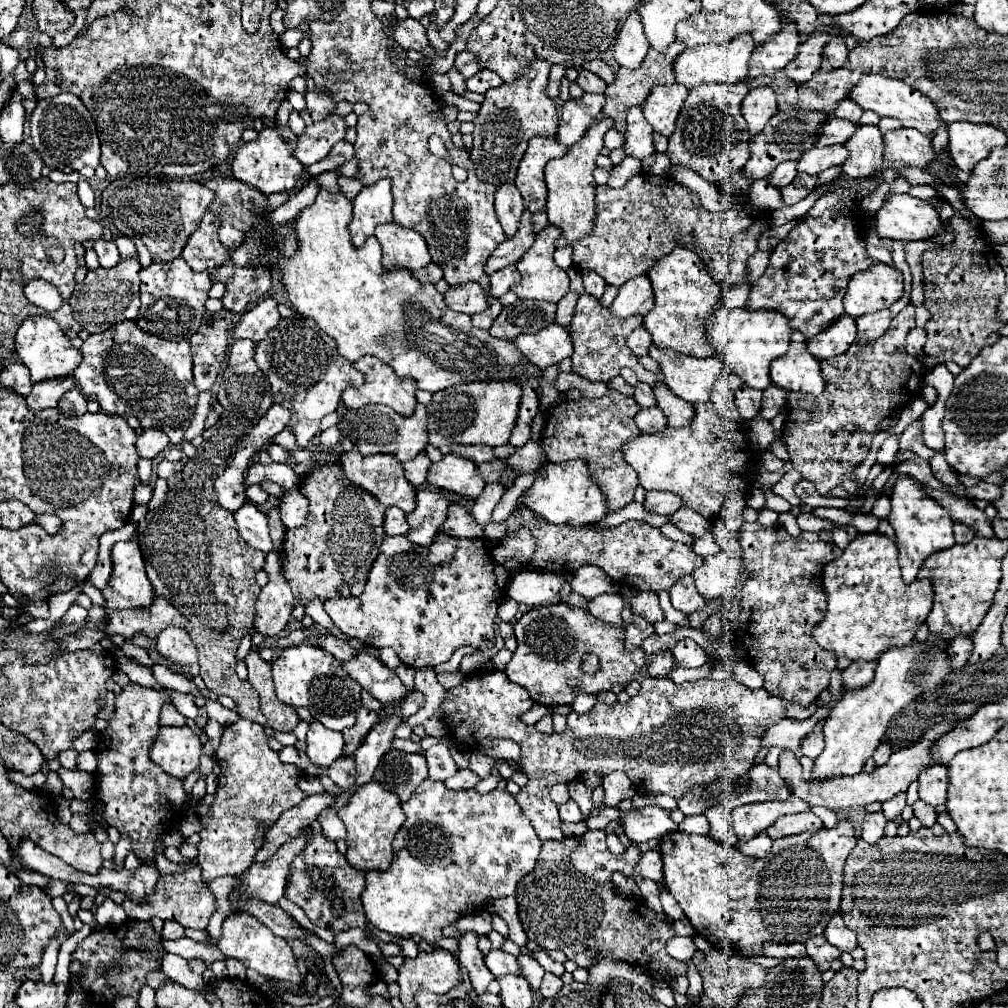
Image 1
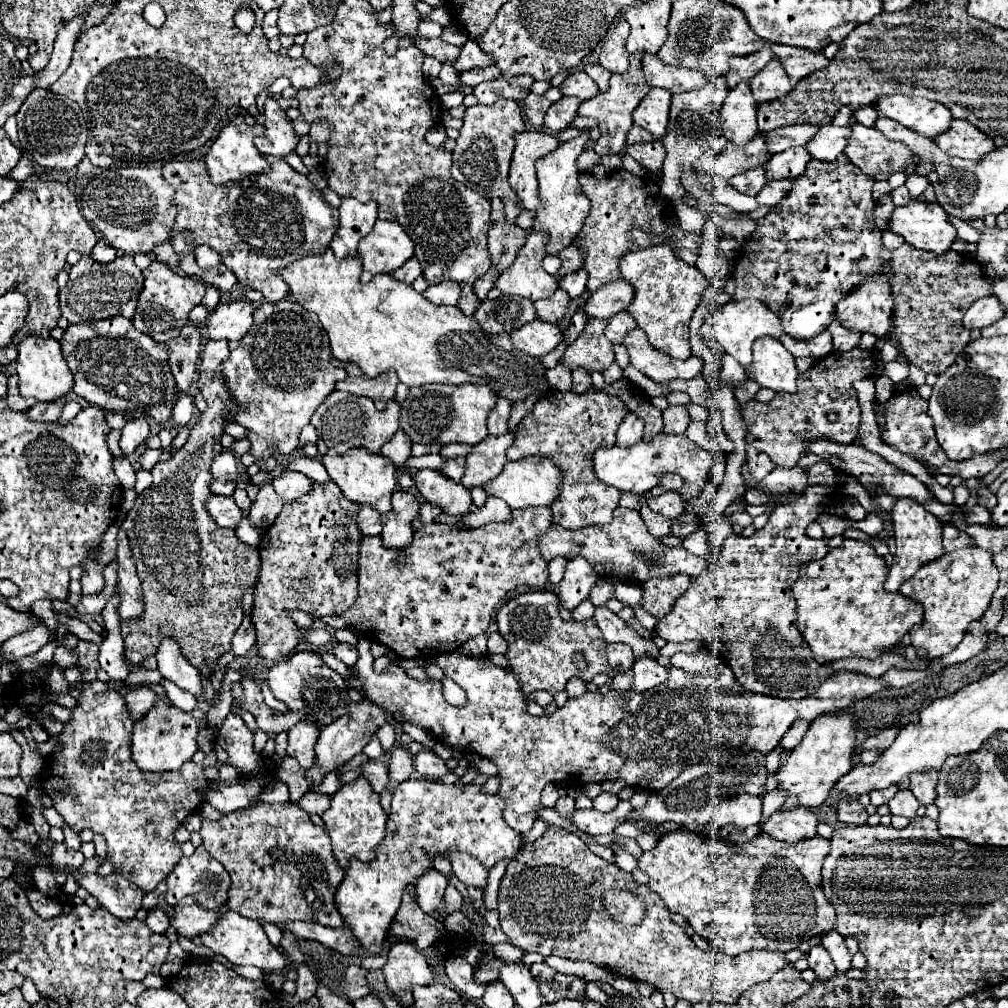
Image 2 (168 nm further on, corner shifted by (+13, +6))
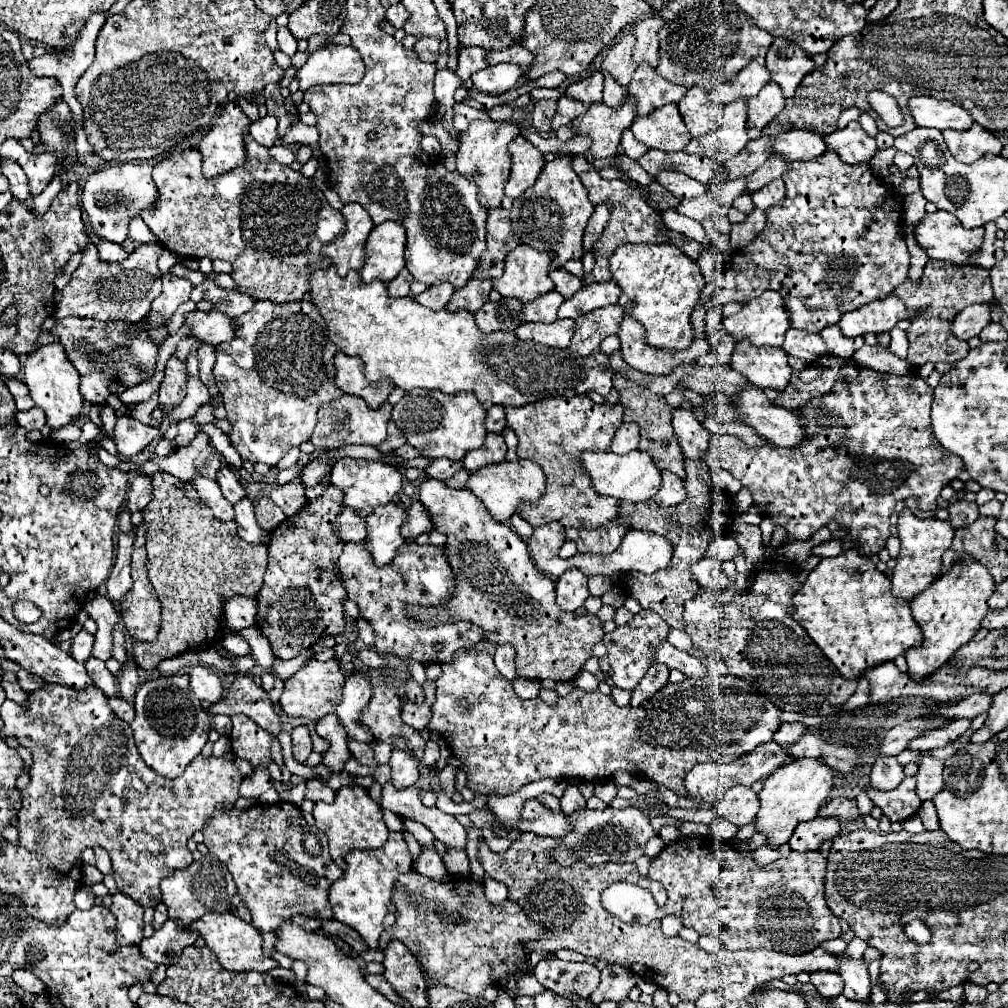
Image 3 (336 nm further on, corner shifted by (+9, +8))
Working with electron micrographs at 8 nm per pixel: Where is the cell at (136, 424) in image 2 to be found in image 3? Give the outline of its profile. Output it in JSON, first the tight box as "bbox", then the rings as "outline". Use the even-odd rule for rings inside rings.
{"bbox":[113,416,159,458],"outline":[[[119,416],[113,430],[113,442],[117,444],[117,452],[125,458],[133,458],[135,454],[143,452],[157,436],[159,428],[145,426],[127,416]]]}

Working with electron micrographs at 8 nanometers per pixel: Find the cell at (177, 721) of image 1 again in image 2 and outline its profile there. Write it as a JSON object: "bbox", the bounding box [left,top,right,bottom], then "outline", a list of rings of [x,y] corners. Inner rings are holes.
{"bbox":[125,686,157,720],"outline":[[[141,686],[141,688],[133,690],[133,692],[129,692],[125,696],[125,700],[127,700],[127,706],[129,706],[129,712],[131,712],[133,720],[141,720],[141,718],[145,718],[149,714],[153,704],[157,702],[157,694],[151,688]]]}

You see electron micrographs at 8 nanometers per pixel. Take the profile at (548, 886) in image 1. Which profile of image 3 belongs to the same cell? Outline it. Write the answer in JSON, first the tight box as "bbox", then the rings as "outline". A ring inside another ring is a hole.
{"bbox":[479,834,839,1002],"outline":[[[521,834],[511,846],[503,852],[491,852],[485,840],[479,840],[479,862],[485,872],[495,880],[503,882],[509,888],[509,900],[517,902],[533,922],[545,926],[543,938],[539,942],[529,942],[529,952],[545,950],[557,952],[561,948],[569,948],[581,952],[583,956],[603,958],[607,962],[629,968],[633,974],[663,986],[669,992],[675,992],[681,1000],[695,1002],[705,990],[715,990],[725,996],[725,1000],[739,1000],[741,996],[749,996],[753,988],[783,978],[785,974],[801,974],[801,972],[839,972],[839,956],[817,948],[807,954],[789,956],[773,950],[719,950],[715,954],[703,952],[697,944],[685,942],[679,936],[669,938],[661,932],[661,920],[653,920],[647,926],[625,924],[611,916],[601,906],[601,892],[607,890],[615,882],[631,882],[645,890],[649,890],[657,902],[663,906],[667,902],[665,888],[659,882],[653,882],[647,876],[641,876],[635,864],[595,864],[595,866],[559,866],[551,860],[551,848],[555,838]]]}

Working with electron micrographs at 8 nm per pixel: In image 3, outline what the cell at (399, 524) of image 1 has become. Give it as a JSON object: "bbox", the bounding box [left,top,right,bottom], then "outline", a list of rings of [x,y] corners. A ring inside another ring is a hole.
{"bbox":[335,508,367,542],"outline":[[[343,508],[335,522],[335,534],[343,542],[361,542],[367,536],[367,522],[355,510]]]}

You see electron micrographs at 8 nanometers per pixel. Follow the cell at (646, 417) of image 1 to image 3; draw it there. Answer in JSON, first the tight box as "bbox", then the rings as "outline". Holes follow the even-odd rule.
{"bbox":[609,422,639,454],"outline":[[[629,422],[615,432],[609,450],[615,454],[627,454],[631,450],[637,450],[637,444],[639,444],[639,426]]]}

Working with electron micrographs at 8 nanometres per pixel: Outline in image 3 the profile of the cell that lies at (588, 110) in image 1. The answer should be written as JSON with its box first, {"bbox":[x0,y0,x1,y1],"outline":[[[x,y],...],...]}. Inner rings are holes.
{"bbox":[551,96,587,130],"outline":[[[561,96],[557,104],[559,104],[557,106],[557,114],[555,114],[553,122],[551,122],[553,130],[559,130],[561,126],[571,124],[575,118],[579,118],[581,114],[585,114],[585,110],[587,110],[585,104],[577,102],[577,100],[571,100],[571,98],[565,98],[565,96]]]}

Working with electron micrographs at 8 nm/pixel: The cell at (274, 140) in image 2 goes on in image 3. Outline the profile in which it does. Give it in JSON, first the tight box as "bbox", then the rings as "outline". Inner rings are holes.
{"bbox":[249,116,277,146],"outline":[[[265,116],[265,118],[259,118],[255,122],[251,122],[251,128],[249,128],[251,136],[263,144],[263,146],[273,146],[273,142],[277,140],[277,120],[273,116]]]}

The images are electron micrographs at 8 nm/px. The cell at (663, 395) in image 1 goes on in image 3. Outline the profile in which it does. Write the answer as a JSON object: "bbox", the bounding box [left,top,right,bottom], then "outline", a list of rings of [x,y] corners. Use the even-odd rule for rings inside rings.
{"bbox":[673,410,709,460],"outline":[[[675,410],[673,414],[673,428],[679,438],[679,444],[683,448],[685,458],[699,460],[707,452],[709,446],[709,432],[701,426],[701,422],[695,418],[691,410]]]}

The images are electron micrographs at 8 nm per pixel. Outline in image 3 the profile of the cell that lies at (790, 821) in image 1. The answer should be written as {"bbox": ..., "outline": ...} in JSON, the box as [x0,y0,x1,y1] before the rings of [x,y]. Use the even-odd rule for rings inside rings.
{"bbox":[789,818,841,852],"outline":[[[813,818],[811,822],[801,822],[797,830],[793,832],[789,846],[795,852],[809,852],[809,850],[819,850],[823,842],[833,840],[835,836],[841,834],[841,822],[837,818]]]}

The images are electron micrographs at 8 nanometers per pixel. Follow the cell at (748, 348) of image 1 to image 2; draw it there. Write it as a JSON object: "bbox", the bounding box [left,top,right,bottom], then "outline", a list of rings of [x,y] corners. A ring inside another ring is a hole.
{"bbox":[700,298,783,368],"outline":[[[755,298],[747,300],[731,300],[719,308],[715,308],[700,328],[700,334],[707,340],[718,342],[729,356],[733,356],[743,368],[751,364],[751,352],[753,352],[753,342],[761,336],[773,336],[779,338],[783,334],[781,320],[775,312],[771,312],[765,304],[761,304]]]}

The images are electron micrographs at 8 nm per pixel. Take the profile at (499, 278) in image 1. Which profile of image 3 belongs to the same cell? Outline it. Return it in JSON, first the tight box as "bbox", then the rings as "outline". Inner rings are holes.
{"bbox":[449,280,491,312],"outline":[[[469,280],[461,290],[453,292],[453,302],[449,302],[449,312],[469,310],[477,312],[487,300],[491,292],[491,280]]]}

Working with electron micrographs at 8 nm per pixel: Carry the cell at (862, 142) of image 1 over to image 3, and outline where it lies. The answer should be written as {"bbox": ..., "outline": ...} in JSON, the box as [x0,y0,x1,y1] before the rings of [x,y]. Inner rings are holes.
{"bbox":[771,130,827,160],"outline":[[[789,130],[773,138],[771,150],[773,154],[781,154],[789,160],[813,160],[821,156],[827,146],[821,134],[813,134],[809,130]]]}

